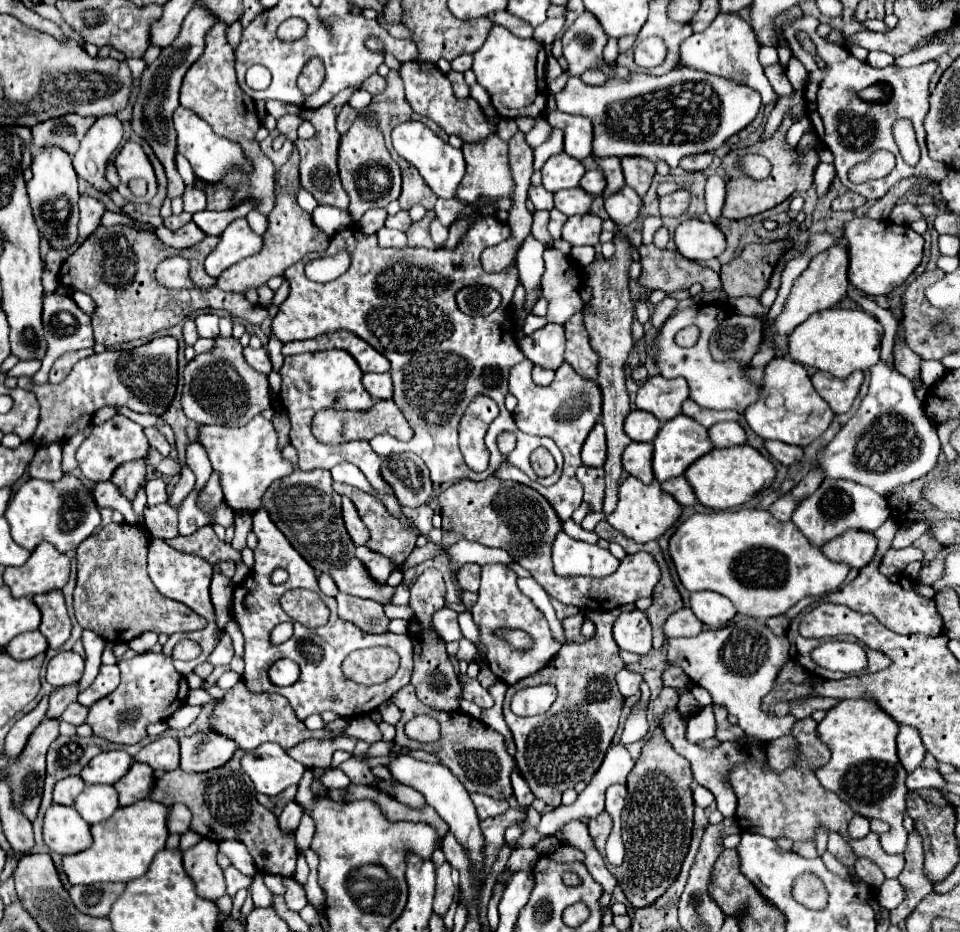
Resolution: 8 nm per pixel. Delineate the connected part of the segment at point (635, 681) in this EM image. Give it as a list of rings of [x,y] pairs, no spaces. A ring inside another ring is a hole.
[[[622,668],[618,674],[616,674],[616,682],[618,682],[618,688],[622,692],[622,696],[632,696],[632,694],[638,694],[640,692],[640,684],[644,682],[644,676],[640,672],[632,672],[628,668]]]

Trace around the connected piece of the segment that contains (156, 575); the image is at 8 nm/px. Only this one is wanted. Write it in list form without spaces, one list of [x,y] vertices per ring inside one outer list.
[[[154,538],[150,542],[150,550],[148,550],[148,574],[150,574],[150,580],[154,582],[154,586],[158,588],[158,592],[170,600],[178,600],[182,604],[186,604],[188,608],[192,608],[194,612],[200,612],[206,620],[208,620],[208,626],[204,630],[198,630],[198,632],[188,632],[188,634],[172,634],[170,640],[164,644],[162,652],[166,656],[172,656],[172,648],[176,646],[178,640],[182,638],[190,638],[190,640],[196,640],[200,646],[202,646],[202,656],[198,656],[196,660],[174,660],[174,668],[182,674],[182,676],[188,676],[198,664],[206,662],[206,658],[210,656],[210,652],[216,648],[216,644],[220,642],[220,636],[224,634],[222,628],[218,628],[216,624],[216,612],[212,608],[212,600],[210,600],[210,578],[212,578],[212,566],[206,562],[206,560],[200,560],[200,556],[188,556],[188,554],[182,554],[182,552],[176,552],[172,546],[168,546],[164,540],[158,540]]]

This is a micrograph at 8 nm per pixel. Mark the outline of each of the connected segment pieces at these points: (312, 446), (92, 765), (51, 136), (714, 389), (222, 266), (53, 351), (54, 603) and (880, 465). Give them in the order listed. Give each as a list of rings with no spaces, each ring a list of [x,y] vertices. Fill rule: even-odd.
[[[324,350],[314,354],[298,354],[298,356],[286,356],[282,368],[282,388],[280,388],[280,400],[282,406],[290,418],[292,430],[290,430],[290,444],[298,450],[298,466],[302,470],[316,470],[324,468],[330,470],[332,466],[340,462],[350,462],[362,470],[366,480],[374,486],[380,494],[392,494],[388,484],[380,480],[380,456],[370,448],[368,442],[348,442],[338,446],[328,446],[318,442],[310,432],[312,416],[322,408],[334,408],[334,410],[368,410],[374,406],[374,400],[370,394],[362,388],[362,372],[356,360],[348,356],[344,350]]]
[[[110,750],[100,752],[100,756],[94,756],[80,772],[80,778],[86,784],[114,784],[120,780],[132,764],[132,758],[124,750]]]
[[[66,114],[60,118],[52,118],[46,122],[40,122],[32,128],[34,136],[34,150],[48,148],[48,144],[56,144],[58,148],[64,148],[70,156],[76,154],[80,140],[88,132],[88,128],[94,124],[96,118],[82,118],[76,114]]]
[[[692,306],[692,308],[684,308],[678,310],[674,316],[670,316],[658,338],[656,338],[656,348],[654,348],[654,356],[658,360],[660,366],[660,374],[666,378],[686,378],[688,386],[690,386],[690,398],[702,406],[702,408],[714,408],[714,410],[736,410],[736,412],[744,412],[744,408],[748,404],[752,404],[758,398],[758,388],[752,386],[750,382],[744,380],[742,372],[744,368],[724,368],[724,362],[716,362],[712,360],[710,352],[708,352],[708,340],[710,334],[714,332],[714,328],[728,316],[728,312],[724,308],[714,308],[712,306]],[[700,312],[704,312],[704,328],[700,328]],[[696,324],[700,328],[700,338],[692,348],[682,348],[674,342],[674,336],[678,330]]]
[[[244,218],[234,220],[220,236],[218,246],[206,258],[206,272],[218,276],[236,261],[257,254],[261,251],[263,241],[254,234]]]
[[[48,294],[44,298],[44,310],[42,310],[42,324],[44,324],[44,338],[46,338],[46,356],[42,360],[42,368],[40,372],[36,372],[36,376],[32,380],[36,380],[38,384],[48,380],[48,372],[54,364],[54,360],[62,354],[68,352],[76,352],[82,348],[92,348],[94,346],[94,336],[92,336],[92,324],[90,324],[90,316],[86,316],[76,302],[70,296],[60,296],[60,294]]]
[[[62,590],[36,594],[32,600],[42,612],[40,632],[46,636],[48,648],[58,650],[69,639],[73,627],[69,614],[66,612]]]
[[[886,362],[870,368],[870,386],[858,412],[846,422],[836,438],[824,448],[816,466],[822,466],[826,478],[844,478],[874,488],[888,496],[896,486],[908,484],[928,474],[940,454],[936,424],[924,416],[922,404],[910,390],[910,380]]]

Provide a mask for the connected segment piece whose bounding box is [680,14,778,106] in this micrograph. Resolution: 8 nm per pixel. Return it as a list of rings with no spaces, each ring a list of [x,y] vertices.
[[[718,14],[716,20],[704,32],[694,32],[688,40],[680,44],[680,66],[696,68],[746,84],[760,92],[764,106],[774,106],[778,102],[778,94],[772,90],[768,78],[764,76],[764,70],[758,62],[758,48],[760,46],[756,42],[752,26],[740,14]]]

